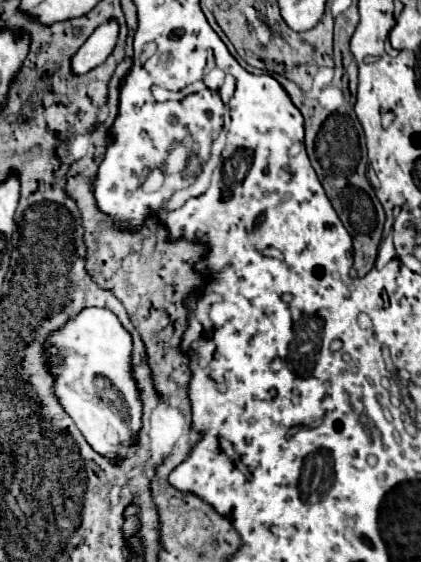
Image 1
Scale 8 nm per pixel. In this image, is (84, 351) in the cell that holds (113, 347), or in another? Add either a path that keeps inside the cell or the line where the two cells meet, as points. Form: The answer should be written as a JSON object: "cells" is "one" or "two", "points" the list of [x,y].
{"cells":"one","points":[[98,343]]}

